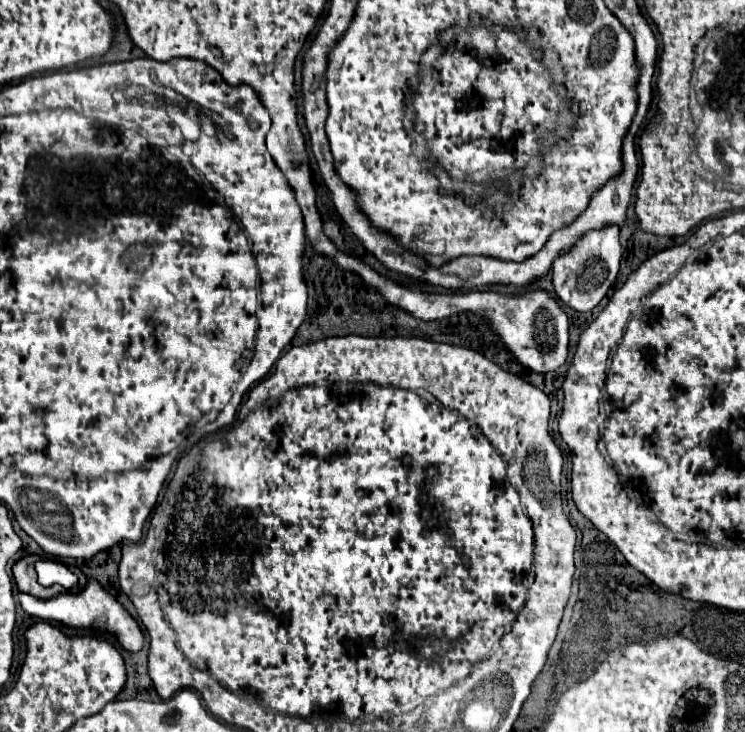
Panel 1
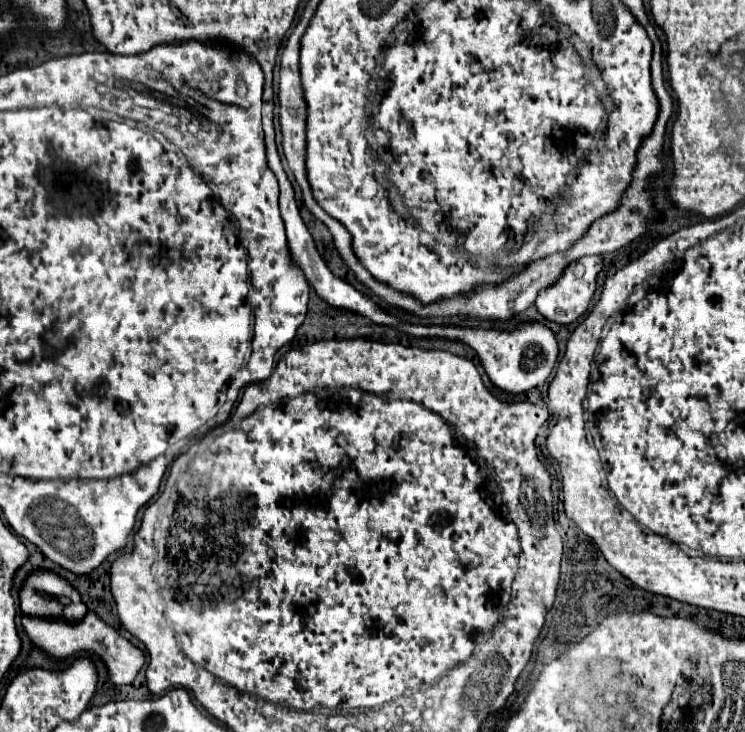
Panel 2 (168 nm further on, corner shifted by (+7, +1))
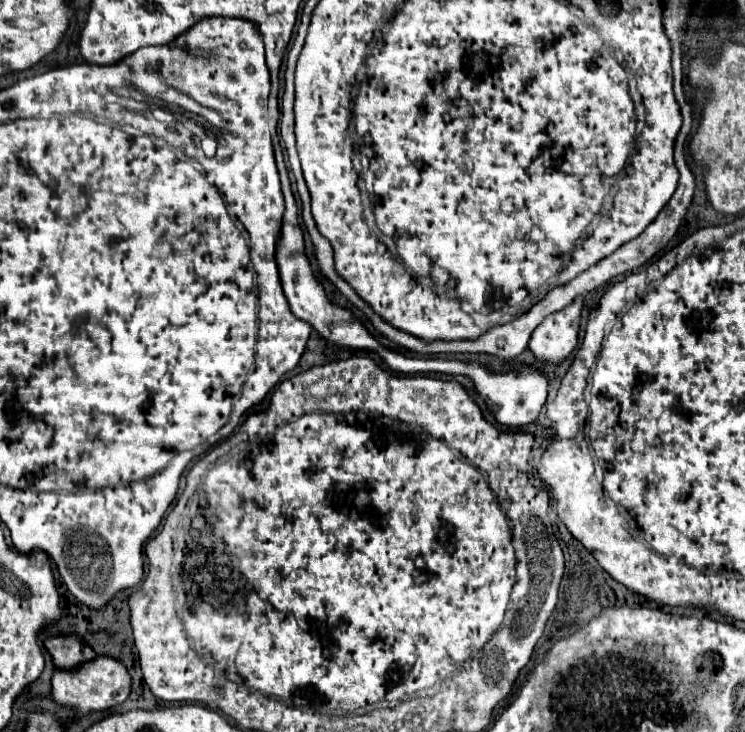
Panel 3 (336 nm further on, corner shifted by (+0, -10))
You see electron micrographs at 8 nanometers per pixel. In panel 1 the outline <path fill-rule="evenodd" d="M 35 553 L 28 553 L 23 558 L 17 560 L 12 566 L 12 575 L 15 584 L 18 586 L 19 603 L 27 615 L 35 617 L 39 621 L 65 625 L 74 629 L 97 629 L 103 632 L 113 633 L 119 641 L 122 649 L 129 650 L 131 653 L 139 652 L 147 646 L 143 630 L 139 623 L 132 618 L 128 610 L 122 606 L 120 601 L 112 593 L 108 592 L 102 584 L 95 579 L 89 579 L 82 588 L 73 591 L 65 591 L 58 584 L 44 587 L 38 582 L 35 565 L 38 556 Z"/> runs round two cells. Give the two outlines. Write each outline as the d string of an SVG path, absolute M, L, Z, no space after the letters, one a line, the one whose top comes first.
M28 553L23 558L17 560L14 566L12 566L12 575L15 584L18 586L20 593L31 594L34 597L47 599L53 598L54 595L65 592L65 589L59 587L58 584L53 586L44 587L38 582L38 576L36 573L35 565L38 561L38 556L35 553Z
M89 579L88 584L82 588L82 590L77 589L73 591L65 591L61 594L54 595L53 598L37 598L31 594L20 593L19 594L19 603L22 608L25 610L27 615L30 617L35 617L39 621L46 621L49 623L55 623L56 625L65 625L74 629L97 629L103 632L113 633L116 639L119 641L122 649L129 650L131 653L139 652L143 647L147 646L143 630L140 628L139 623L132 618L128 613L128 610L122 606L120 601L112 593L108 592L106 588L102 587L102 584L95 579Z

